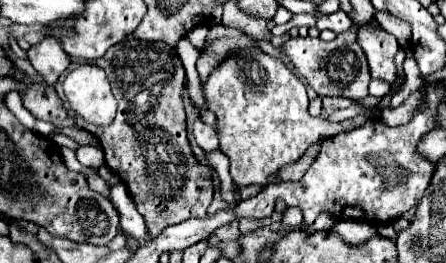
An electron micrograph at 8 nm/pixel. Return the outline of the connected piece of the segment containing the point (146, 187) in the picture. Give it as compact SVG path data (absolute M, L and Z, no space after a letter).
M127 39L113 45L95 65L109 77L117 99L117 115L111 125L91 129L91 135L97 137L105 153L105 165L125 183L133 197L147 223L149 237L157 237L169 225L207 215L213 199L211 169L195 159L187 141L181 99L185 69L179 55L161 43Z

